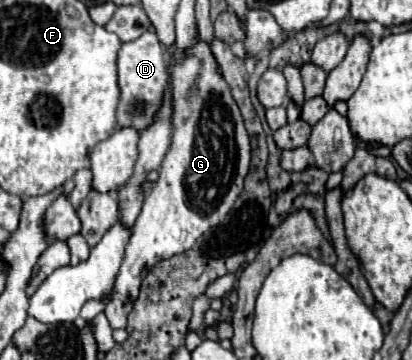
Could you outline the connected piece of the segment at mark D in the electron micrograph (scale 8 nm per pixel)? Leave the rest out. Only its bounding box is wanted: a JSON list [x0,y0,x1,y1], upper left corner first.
[117,32,169,132]

